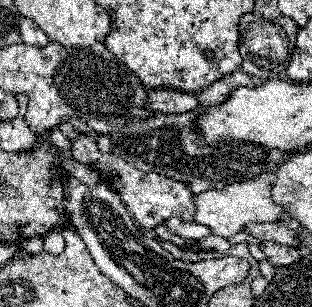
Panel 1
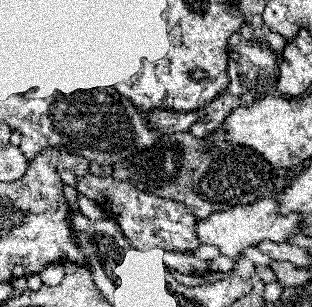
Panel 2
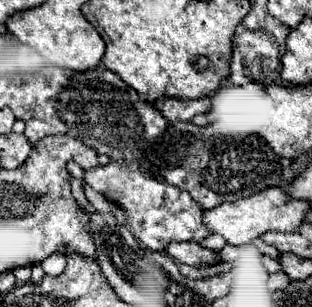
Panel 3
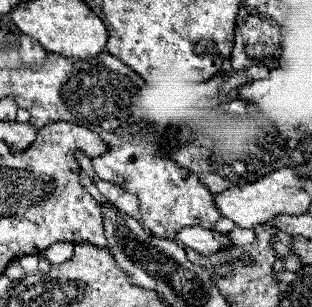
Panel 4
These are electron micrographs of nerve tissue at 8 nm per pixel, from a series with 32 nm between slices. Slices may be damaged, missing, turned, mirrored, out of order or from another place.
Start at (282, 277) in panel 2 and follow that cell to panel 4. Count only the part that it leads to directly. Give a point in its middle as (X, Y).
(309, 253)

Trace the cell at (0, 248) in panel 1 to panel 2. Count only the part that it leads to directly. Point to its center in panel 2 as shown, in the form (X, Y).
(0, 292)

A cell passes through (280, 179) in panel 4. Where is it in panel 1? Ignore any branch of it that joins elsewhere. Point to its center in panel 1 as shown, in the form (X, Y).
(225, 212)

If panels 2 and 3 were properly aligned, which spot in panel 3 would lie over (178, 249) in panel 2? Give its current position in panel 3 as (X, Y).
(181, 239)

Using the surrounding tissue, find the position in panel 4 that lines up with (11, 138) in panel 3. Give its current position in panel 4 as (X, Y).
(15, 127)

